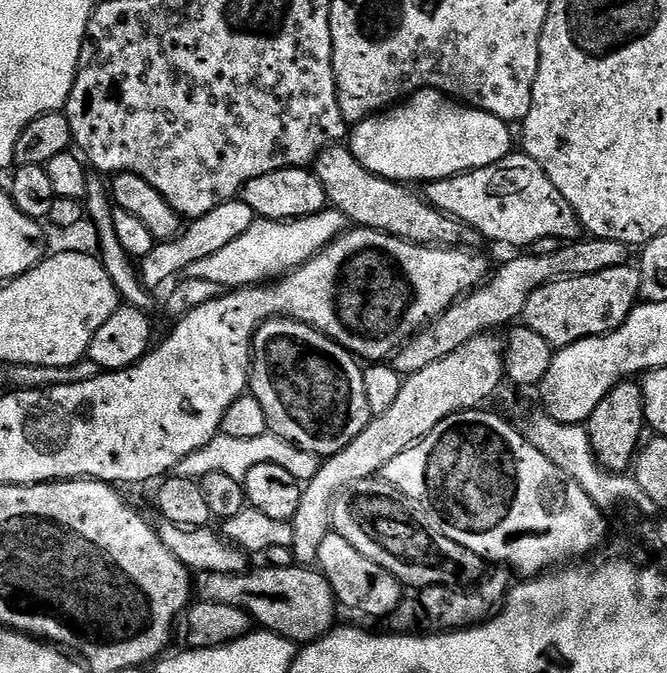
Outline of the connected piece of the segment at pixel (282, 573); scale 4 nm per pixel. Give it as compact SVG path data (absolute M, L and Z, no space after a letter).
M291 566L292 568L260 568L239 572L238 574L214 574L202 572L195 577L194 592L200 600L206 602L222 602L224 606L238 606L247 612L261 629L275 633L287 640L295 640L303 646L320 640L326 633L332 631L336 620L338 601L332 592L331 584L323 573L312 566Z

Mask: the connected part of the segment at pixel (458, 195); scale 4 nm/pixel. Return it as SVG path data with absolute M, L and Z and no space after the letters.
M509 154L498 162L485 168L474 168L471 172L460 172L445 180L433 180L423 189L422 195L428 203L433 204L438 210L458 218L464 224L469 224L475 232L479 232L485 241L493 240L496 244L509 244L512 250L531 249L538 238L553 236L562 242L571 242L581 239L582 229L580 219L574 214L570 202L558 194L554 182L546 178L542 166L534 162L534 158L523 154Z

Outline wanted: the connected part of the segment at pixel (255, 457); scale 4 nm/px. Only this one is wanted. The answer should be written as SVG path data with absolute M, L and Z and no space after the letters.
M218 434L202 450L194 450L174 469L175 475L182 478L201 478L206 474L226 474L227 477L243 482L246 474L254 470L254 466L274 462L274 466L286 466L290 474L301 482L314 478L314 474L320 469L321 457L315 456L313 452L302 450L290 442L286 442L281 436L267 435L262 438L230 438L229 436Z

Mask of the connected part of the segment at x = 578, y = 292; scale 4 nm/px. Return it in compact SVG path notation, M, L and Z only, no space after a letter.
M631 263L602 270L602 274L571 276L534 290L526 302L522 317L523 327L542 334L553 349L562 349L580 339L606 335L622 326L641 299L640 269Z

